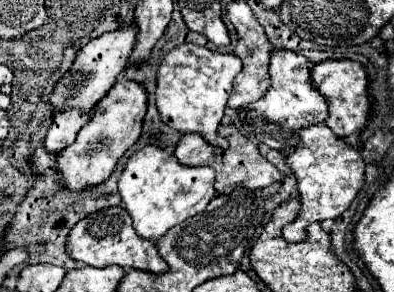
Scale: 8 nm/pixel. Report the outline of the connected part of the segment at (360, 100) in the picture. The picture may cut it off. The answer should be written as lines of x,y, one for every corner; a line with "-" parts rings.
325,60
321,64
315,64
311,70
313,84
317,90
325,96
329,104
329,118
327,126
341,138
353,134
353,132
363,132
371,120
373,114
373,100
369,94
369,76
363,68
363,64
355,60

